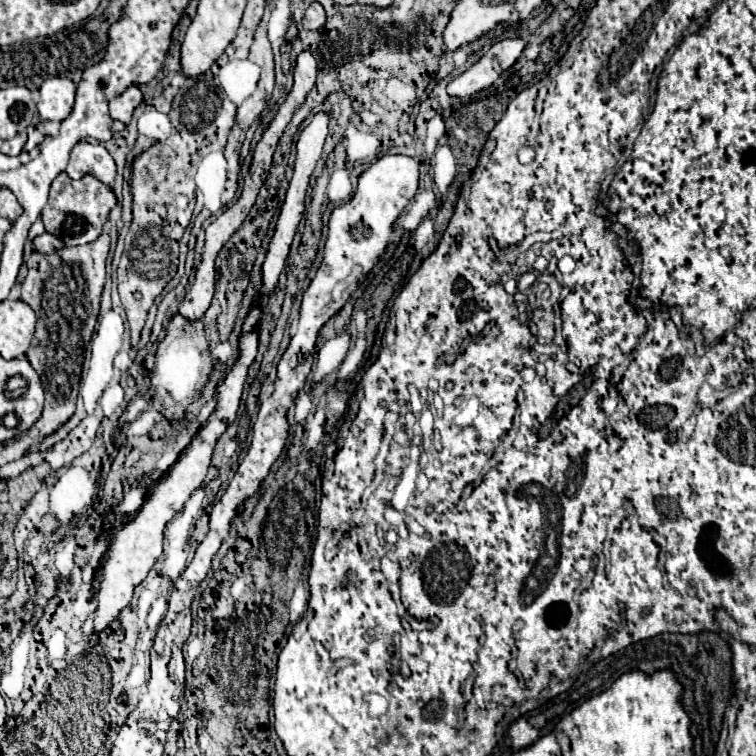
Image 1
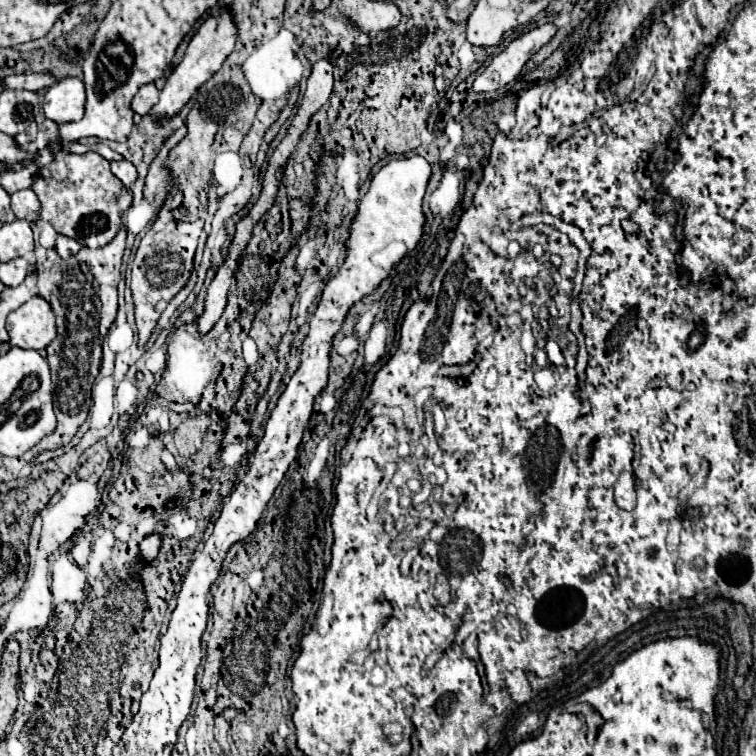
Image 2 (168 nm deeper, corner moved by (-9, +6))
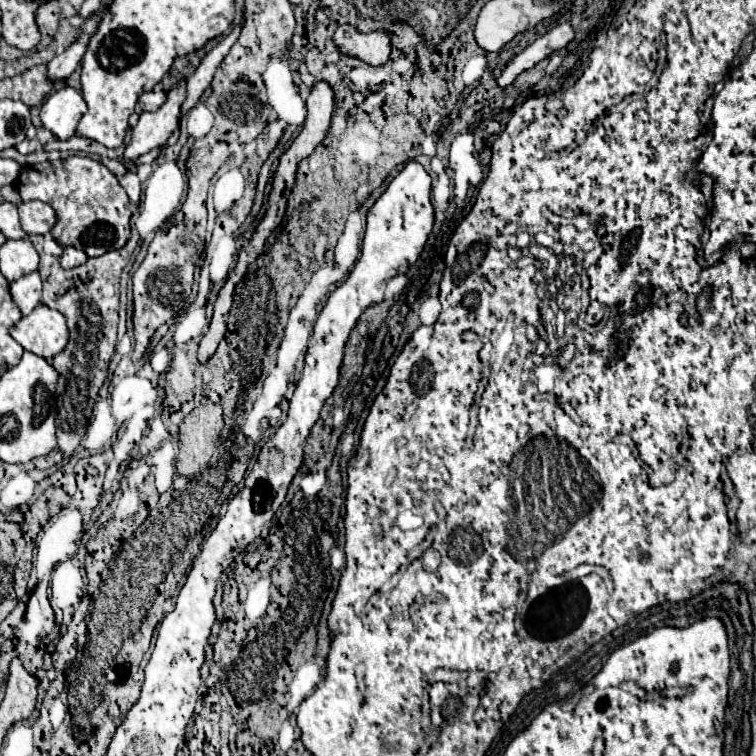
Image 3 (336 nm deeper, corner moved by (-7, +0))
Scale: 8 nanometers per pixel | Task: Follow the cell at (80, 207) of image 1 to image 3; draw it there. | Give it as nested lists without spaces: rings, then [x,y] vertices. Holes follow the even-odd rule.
[[[73,155],[55,163],[45,161],[37,165],[23,165],[15,179],[15,187],[21,197],[35,197],[43,203],[51,203],[59,219],[51,235],[63,247],[71,245],[85,251],[89,257],[99,257],[107,251],[121,249],[131,237],[129,221],[133,209],[137,211],[137,205],[133,207],[117,177],[99,161]]]

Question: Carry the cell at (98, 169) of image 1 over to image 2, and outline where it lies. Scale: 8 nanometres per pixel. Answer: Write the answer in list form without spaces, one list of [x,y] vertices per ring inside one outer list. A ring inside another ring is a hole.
[[[123,159],[123,161],[111,161],[111,173],[113,173],[115,177],[119,177],[125,187],[131,187],[131,183],[133,183],[135,177],[137,177],[137,169],[133,167],[133,163],[129,163],[129,161],[125,161],[125,159]]]

